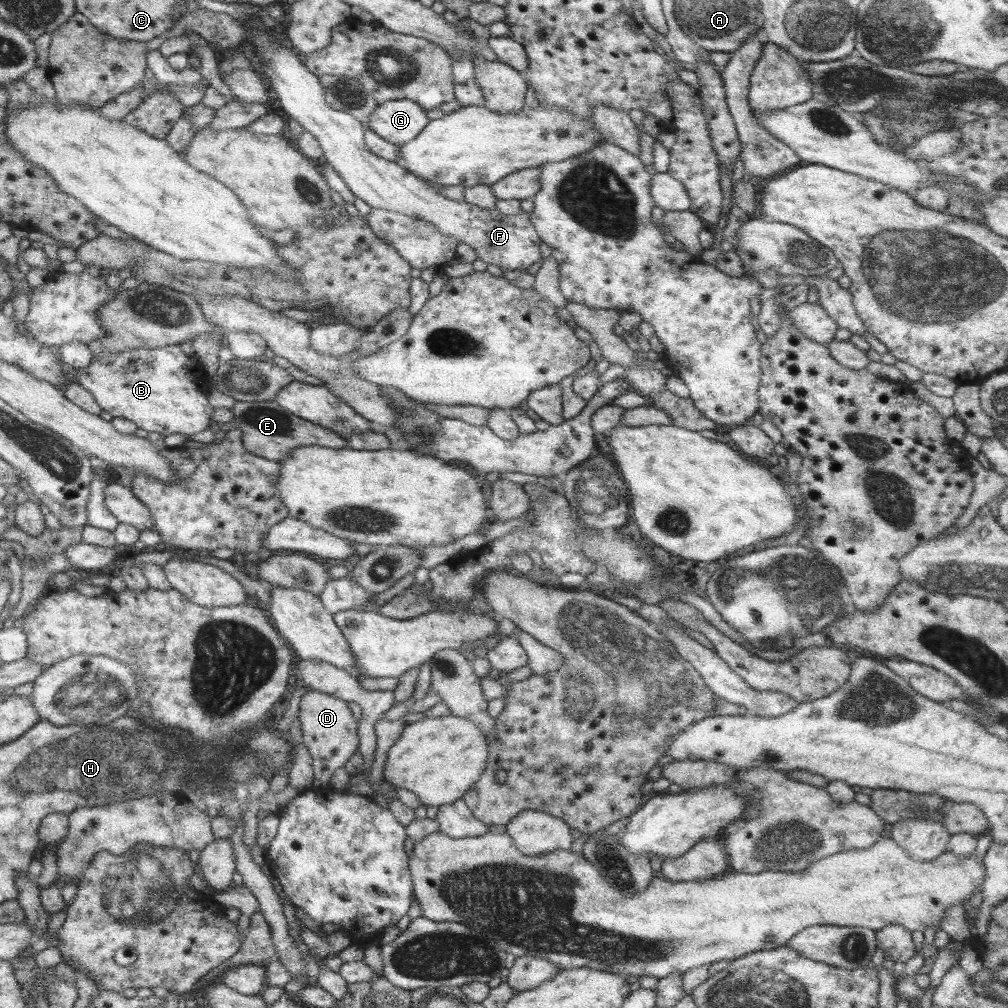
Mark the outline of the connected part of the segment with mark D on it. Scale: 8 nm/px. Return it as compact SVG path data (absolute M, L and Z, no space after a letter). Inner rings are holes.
M305 687L305 694L302 696L299 703L298 718L301 722L301 729L303 732L304 742L303 744L310 753L313 764L313 789L320 789L329 784L329 779L334 774L337 768L344 767L344 764L348 761L350 756L354 754L359 748L359 734L357 733L361 722L352 715L352 711L348 707L348 702L340 700L335 696L324 694L310 688Z

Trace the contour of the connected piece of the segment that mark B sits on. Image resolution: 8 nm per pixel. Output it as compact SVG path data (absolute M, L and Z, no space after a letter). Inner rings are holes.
M172 344L160 348L128 348L124 352L93 353L90 366L76 368L78 372L74 382L83 386L102 410L110 412L114 417L131 420L137 428L158 434L196 434L204 432L210 427L213 407L208 403L206 392L208 389L207 373L196 354L188 355L180 345Z

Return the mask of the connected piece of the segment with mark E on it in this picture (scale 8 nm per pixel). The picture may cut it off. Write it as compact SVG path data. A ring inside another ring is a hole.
M236 401L231 408L233 420L238 430L243 432L244 448L255 456L280 463L288 457L293 448L302 446L322 446L324 448L344 448L348 441L336 432L332 432L319 424L304 420L274 401Z

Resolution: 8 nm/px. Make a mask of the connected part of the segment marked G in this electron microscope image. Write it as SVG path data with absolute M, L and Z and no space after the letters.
M412 99L382 101L366 128L392 144L408 144L428 125L426 112Z

